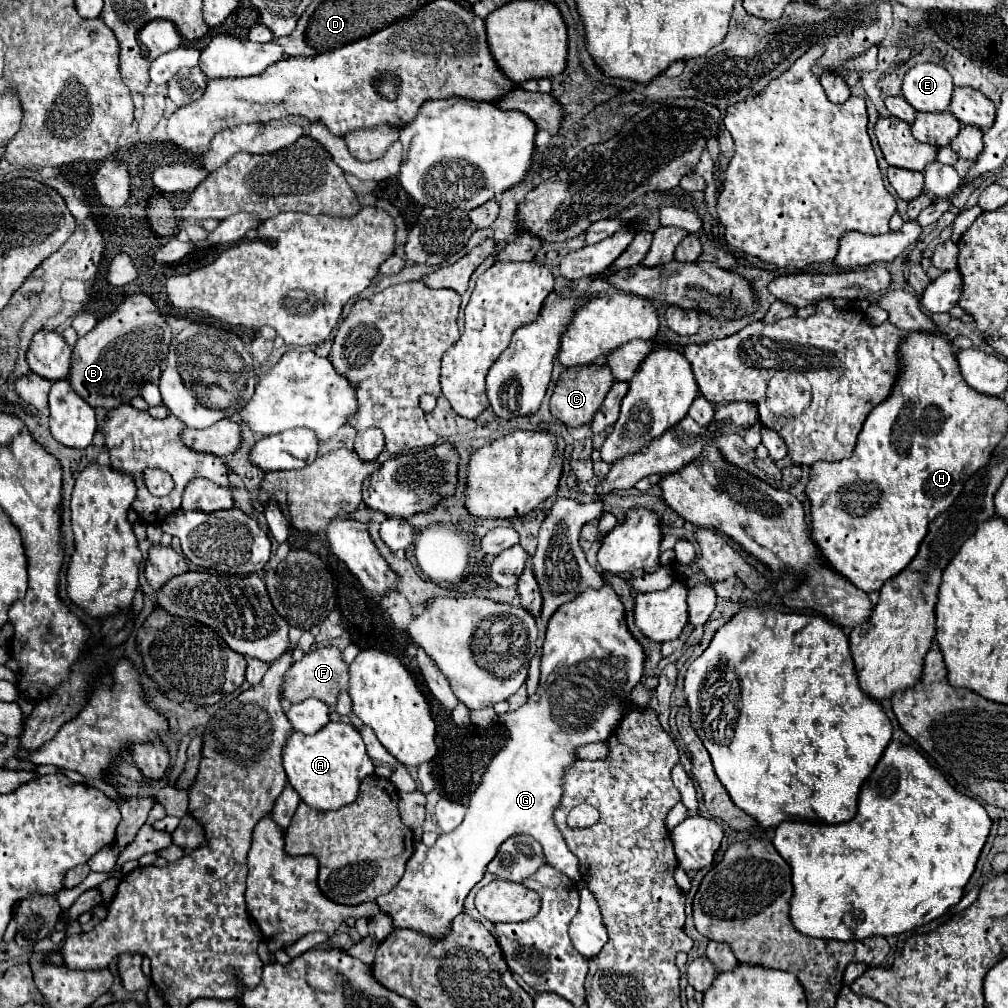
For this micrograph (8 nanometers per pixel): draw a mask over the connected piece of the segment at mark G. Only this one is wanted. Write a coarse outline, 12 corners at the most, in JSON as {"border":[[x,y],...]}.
{"border":[[613,585],[553,613],[541,681],[463,823],[377,899],[445,935],[517,833],[581,879],[555,809],[607,741],[645,651]]}

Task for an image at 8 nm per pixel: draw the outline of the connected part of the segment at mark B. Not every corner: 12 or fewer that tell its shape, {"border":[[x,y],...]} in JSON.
{"border":[[147,295],[73,347],[71,387],[115,409],[157,383],[173,339]]}

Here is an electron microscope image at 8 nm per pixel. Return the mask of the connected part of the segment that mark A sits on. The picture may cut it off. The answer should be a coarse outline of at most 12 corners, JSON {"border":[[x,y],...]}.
{"border":[[293,731],[287,781],[319,811],[355,803],[375,771],[361,733]]}

